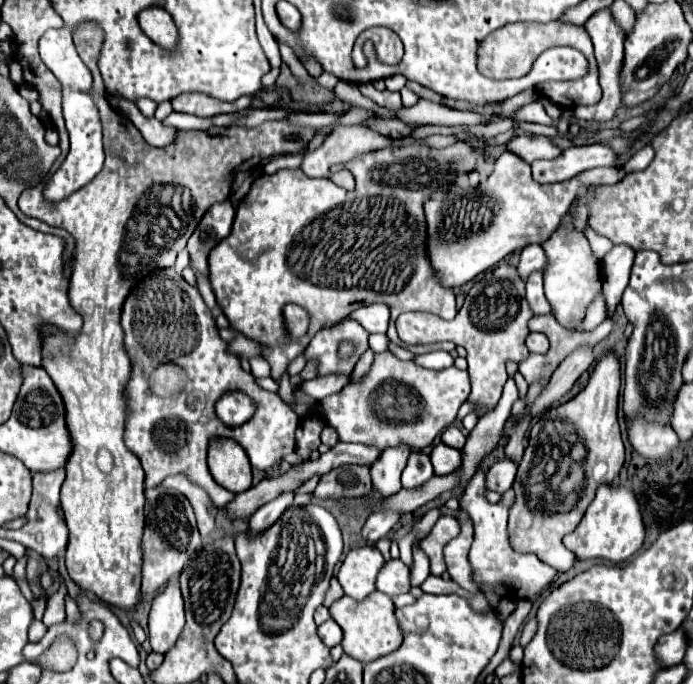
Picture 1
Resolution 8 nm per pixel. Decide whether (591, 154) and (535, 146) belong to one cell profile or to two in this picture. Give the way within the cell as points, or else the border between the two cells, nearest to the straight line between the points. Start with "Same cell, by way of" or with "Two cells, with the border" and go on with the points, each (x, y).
Two cells, with the border (531, 164), (534, 161), (555, 159), (556, 157), (561, 156), (562, 151)

